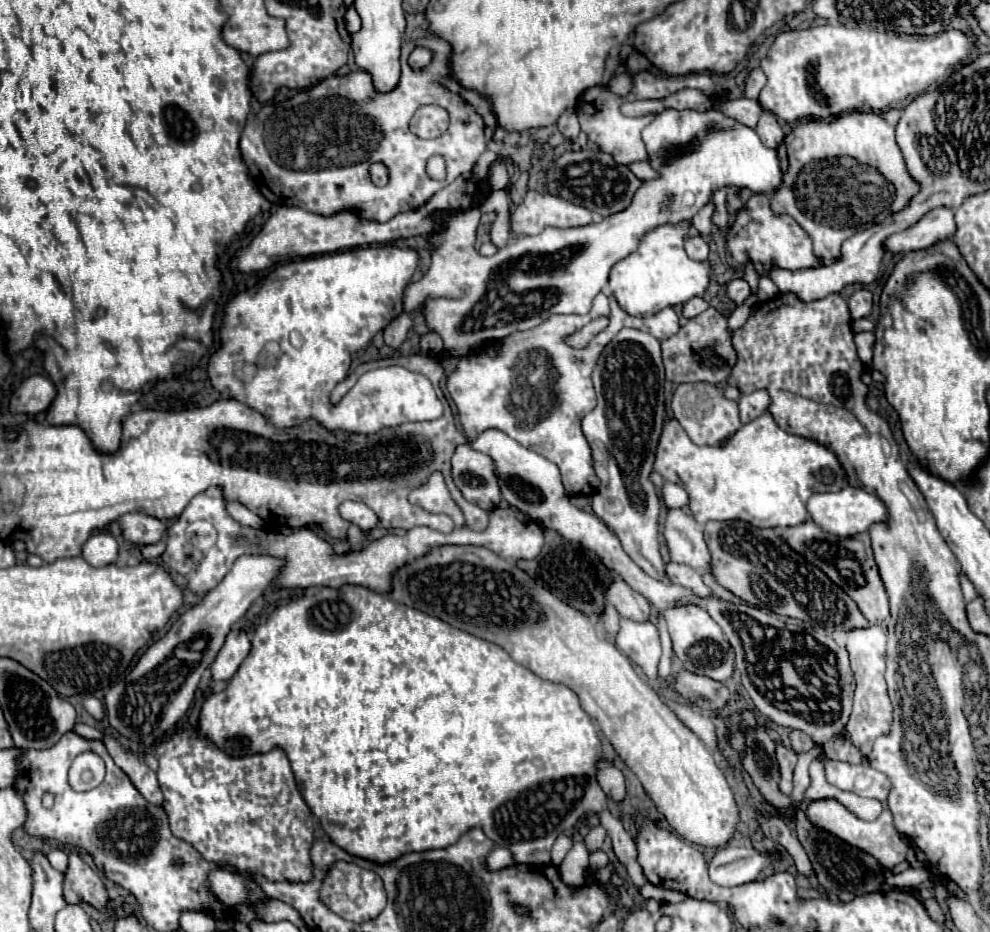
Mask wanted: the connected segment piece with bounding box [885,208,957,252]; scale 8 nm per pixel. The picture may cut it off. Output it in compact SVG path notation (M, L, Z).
M935 208L927 212L915 226L889 236L885 248L891 252L925 250L935 242L953 240L955 232L955 212L951 208Z

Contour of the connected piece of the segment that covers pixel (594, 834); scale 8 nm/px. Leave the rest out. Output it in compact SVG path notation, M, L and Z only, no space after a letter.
M596 826L590 829L583 839L590 854L601 849L606 835L606 831L602 829L602 826Z

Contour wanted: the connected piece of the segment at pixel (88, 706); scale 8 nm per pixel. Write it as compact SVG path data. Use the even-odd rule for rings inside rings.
M87 696L87 698L83 700L83 706L85 706L85 710L87 710L91 716L95 716L97 720L103 718L103 714L105 714L103 702L101 702L99 698L95 698L95 696Z

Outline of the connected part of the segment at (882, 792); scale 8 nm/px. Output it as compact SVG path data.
M821 752L819 758L825 762L825 776L829 784L863 798L877 798L883 804L887 802L891 782L885 778L885 774L873 770L867 764L853 766L849 762L833 762L825 758L825 752Z

